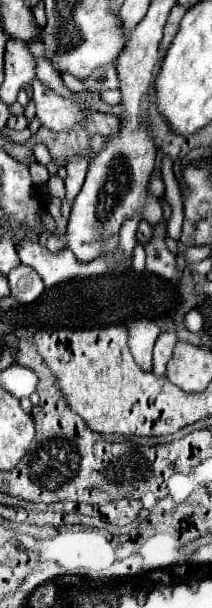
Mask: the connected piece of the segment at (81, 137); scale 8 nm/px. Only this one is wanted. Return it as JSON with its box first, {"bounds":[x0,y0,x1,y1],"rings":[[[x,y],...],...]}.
{"bounds":[26,128,90,160],"rings":[[[40,128],[36,132],[36,136],[32,136],[32,140],[26,146],[32,148],[36,140],[40,140],[48,146],[50,156],[54,160],[58,160],[58,158],[68,158],[70,160],[70,156],[86,152],[90,136],[84,132],[84,128],[76,128],[76,130],[66,132],[66,134],[64,132],[52,132],[48,128]]]}

